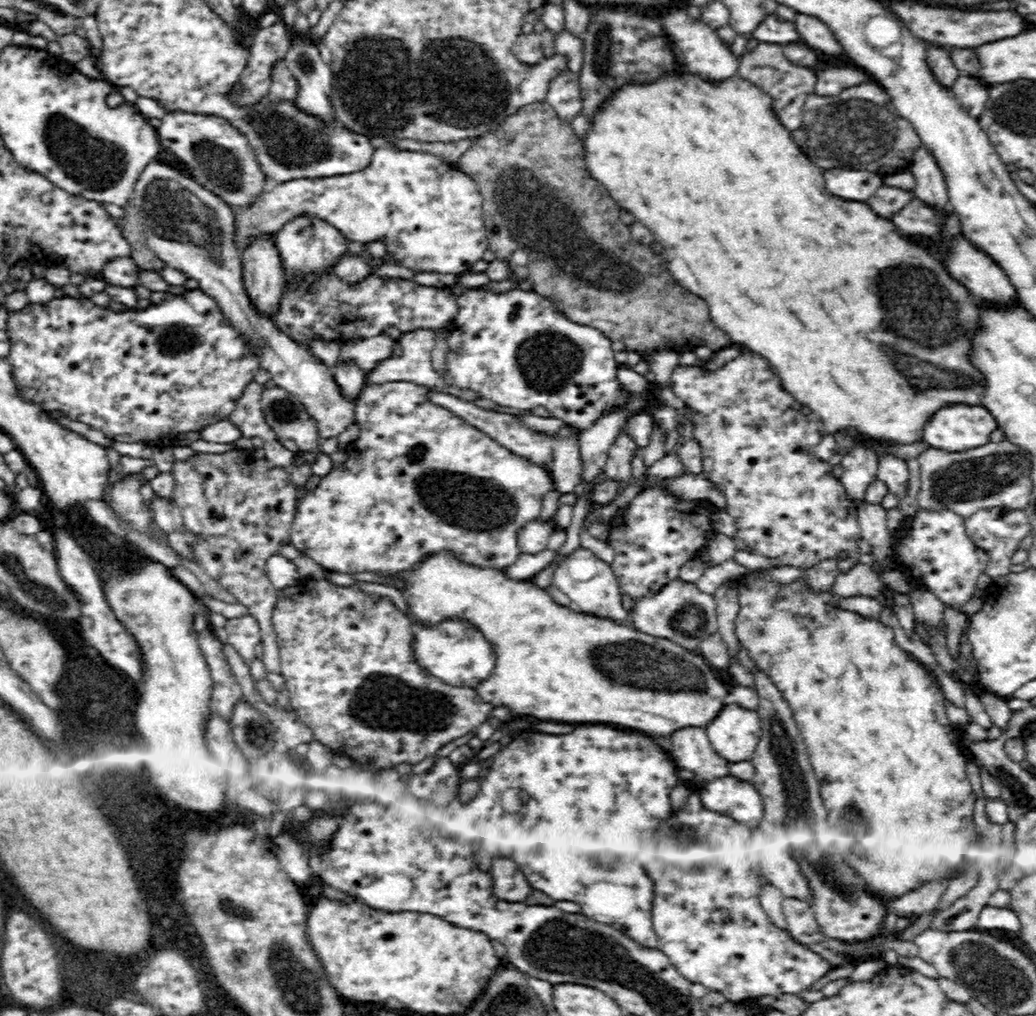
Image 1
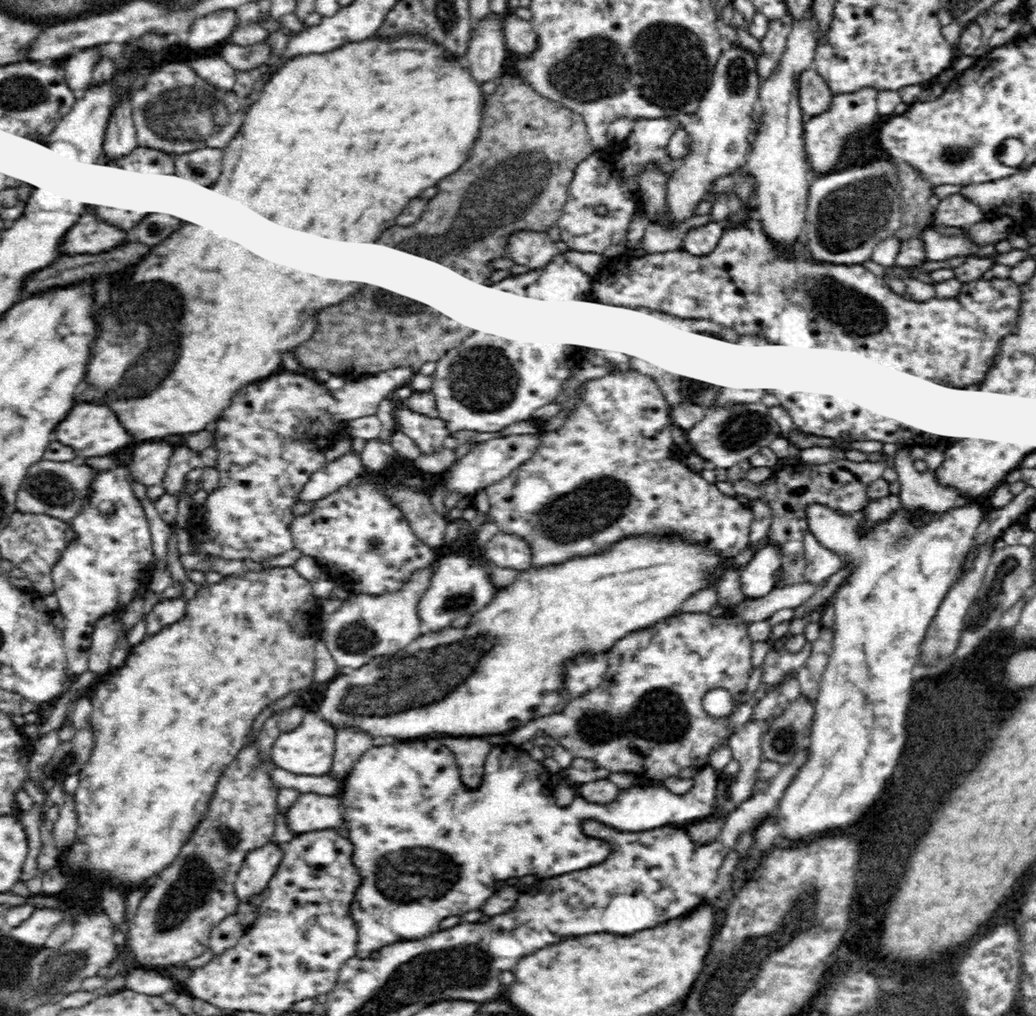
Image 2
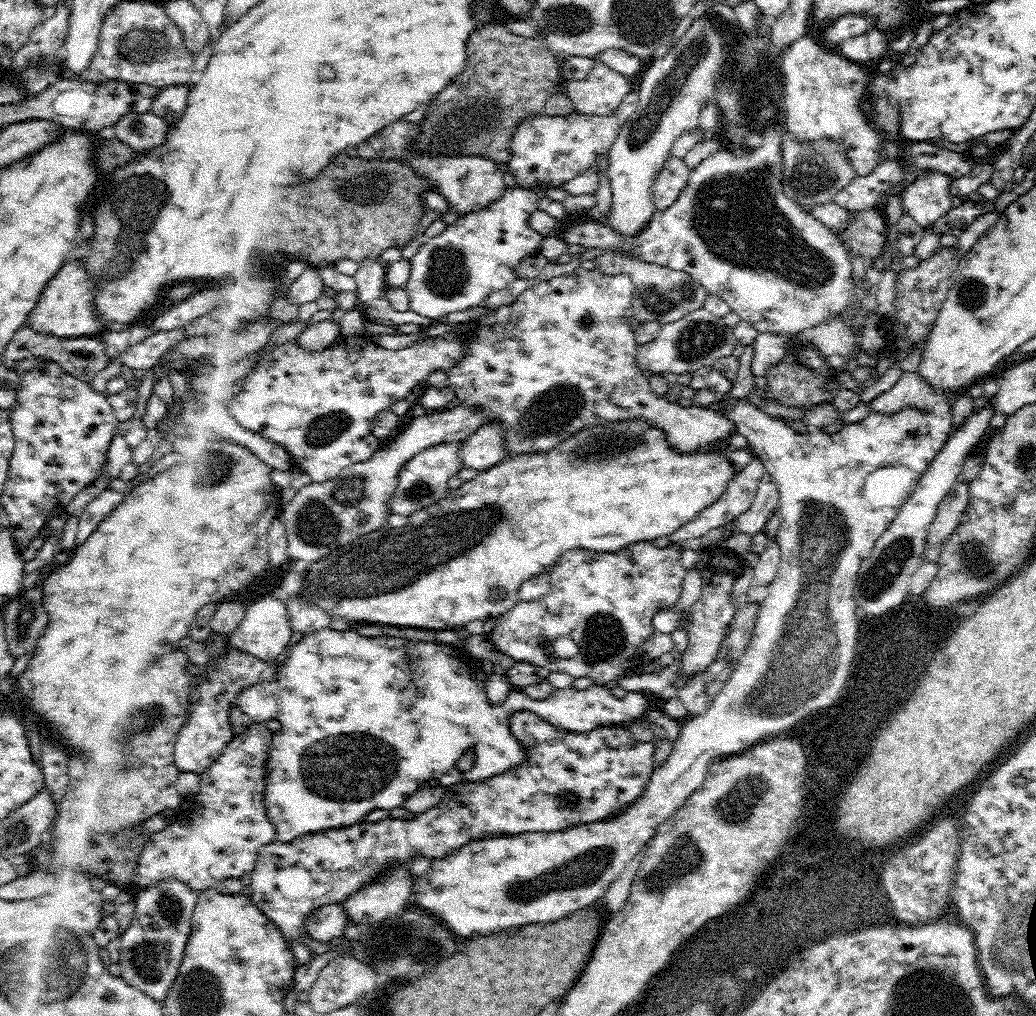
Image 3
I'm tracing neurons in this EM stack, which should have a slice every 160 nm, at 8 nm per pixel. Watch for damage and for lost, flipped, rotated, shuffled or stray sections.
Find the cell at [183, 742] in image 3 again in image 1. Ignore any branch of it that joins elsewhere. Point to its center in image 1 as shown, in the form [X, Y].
[778, 870]

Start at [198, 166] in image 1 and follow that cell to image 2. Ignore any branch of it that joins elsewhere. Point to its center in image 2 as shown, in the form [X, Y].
[857, 113]

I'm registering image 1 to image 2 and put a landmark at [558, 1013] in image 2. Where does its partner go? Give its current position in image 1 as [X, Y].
[464, 991]

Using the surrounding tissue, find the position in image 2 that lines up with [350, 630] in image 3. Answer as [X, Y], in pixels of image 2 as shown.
[404, 737]

